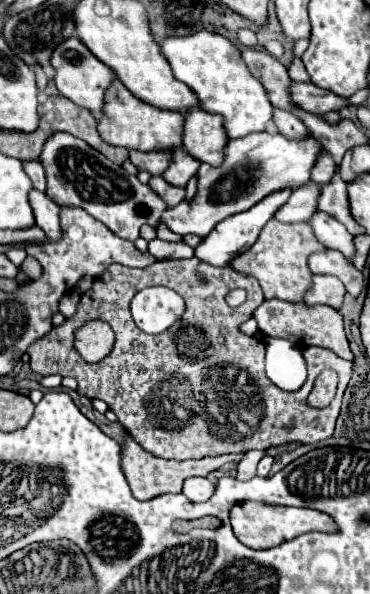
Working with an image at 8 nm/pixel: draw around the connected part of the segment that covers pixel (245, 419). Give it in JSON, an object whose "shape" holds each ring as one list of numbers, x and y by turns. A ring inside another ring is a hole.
{"shape":[[197,257,155,261,145,269,129,269,115,263,81,295,77,313,71,319,53,327,27,349,29,365,39,375,57,373,61,377,75,377,79,395,105,401,125,431,145,451,163,459,203,459,223,453,269,449,285,443,319,443,329,439,341,411,341,397,351,379,353,363,337,357,331,349,307,347,307,383,295,393,275,387,263,369,265,343,243,335,239,329,239,325,253,316,263,299,261,285,255,277,237,273,231,267,207,265],[151,285,171,287,185,299,183,317,159,335,139,331,130,311,133,295],[237,287,247,291,247,301,231,309,225,303,225,295],[91,319,107,321,117,337,111,355,99,363,87,363,73,345,75,331,81,323],[331,369,339,373,339,379],[195,403,203,405,201,411,193,411]]}

